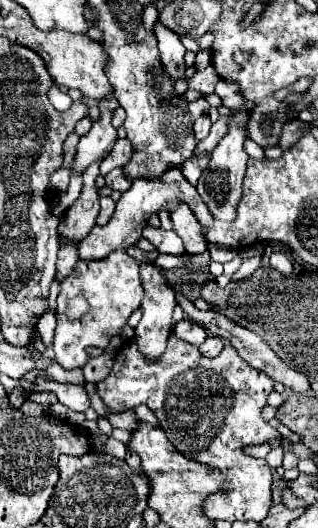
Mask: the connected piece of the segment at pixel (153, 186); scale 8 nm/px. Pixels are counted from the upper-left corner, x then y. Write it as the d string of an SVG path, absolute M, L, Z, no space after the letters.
M171 169L171 171L165 171L157 181L155 179L137 179L131 185L131 189L121 195L121 199L119 199L119 203L115 207L115 213L109 219L109 223L103 225L103 227L95 225L91 229L89 237L85 237L85 241L79 243L79 247L77 247L79 249L79 259L81 261L97 261L97 259L105 259L115 249L129 249L129 247L133 247L143 237L141 229L145 227L149 217L153 213L165 209L165 205L169 201L175 201L175 199L187 203L193 209L197 221L203 225L203 229L209 229L209 225L213 223L213 215L209 213L207 205L199 197L197 189L189 181L185 181L185 177L181 175L181 169Z

